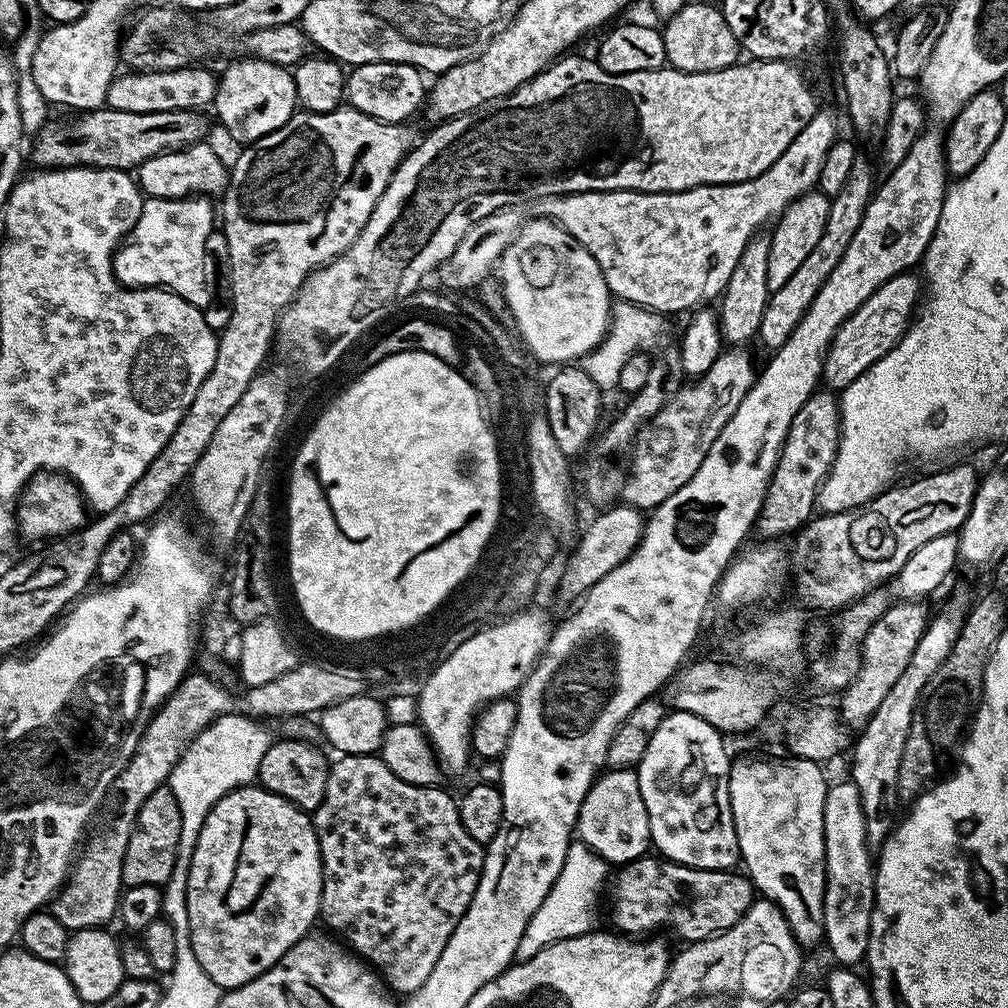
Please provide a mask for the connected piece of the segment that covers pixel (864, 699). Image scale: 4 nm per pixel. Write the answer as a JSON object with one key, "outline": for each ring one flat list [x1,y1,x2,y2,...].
{"outline":[[900,600,889,603,888,609,870,626,860,643,860,669,847,688,839,693,838,711,841,720,849,729,859,730,872,717,874,710,882,706,882,698,890,694,890,686,898,682,902,670,906,670,910,662,910,654,914,654,914,646,922,638,928,628,930,611,927,603,918,600]]}

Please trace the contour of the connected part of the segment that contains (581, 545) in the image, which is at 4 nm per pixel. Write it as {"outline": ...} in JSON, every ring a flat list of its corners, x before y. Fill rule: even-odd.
{"outline":[[623,502,615,506,608,506,603,509,601,516,596,516,588,524,588,529,580,536,580,541,576,544,576,549,572,552,572,557,568,560,568,565,564,568,564,573,560,576,560,596,564,600,579,601,584,593,590,591,610,570,619,566,625,558,640,545,640,535,644,533,646,523,641,509,634,508,630,504]]}

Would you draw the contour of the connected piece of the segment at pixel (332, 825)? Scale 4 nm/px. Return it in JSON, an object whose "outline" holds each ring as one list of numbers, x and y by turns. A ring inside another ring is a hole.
{"outline":[[376,754,370,756,341,755,339,759,337,764,335,761,329,767,326,778,326,794,315,812,311,813,312,826,316,830,320,847,320,861,324,875,320,916,333,928,331,931,341,941,351,945,355,955,367,961,383,977,387,987,393,993,411,994,420,989,422,982,426,982,426,978,430,978,430,970,434,970,434,962,438,962,438,958,442,958,442,950,446,950,446,942,450,942,450,934,454,934,454,926,458,926,458,922,462,922,462,914,466,914,466,910,470,906,470,898,474,898,474,890,478,890,486,848,474,838,470,838,470,834,466,834,466,826,462,826,460,817,460,805,454,796,452,800,450,793,443,792,443,787,423,788,417,784,402,782,402,778,398,778,398,774,394,774,394,770,390,770,390,766,386,766,386,762]]}

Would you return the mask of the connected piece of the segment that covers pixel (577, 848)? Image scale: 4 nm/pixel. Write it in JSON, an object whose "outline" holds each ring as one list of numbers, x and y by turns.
{"outline":[[573,842,568,848,566,862,550,894,546,894,542,906,538,906,534,918,530,918,526,926,526,934,522,934,522,942,518,942,516,960,529,960,547,944,593,931,595,924,592,923,596,920,596,899,600,896,600,887,603,886,608,871,610,871,609,865,602,857,591,852,584,844]]}

